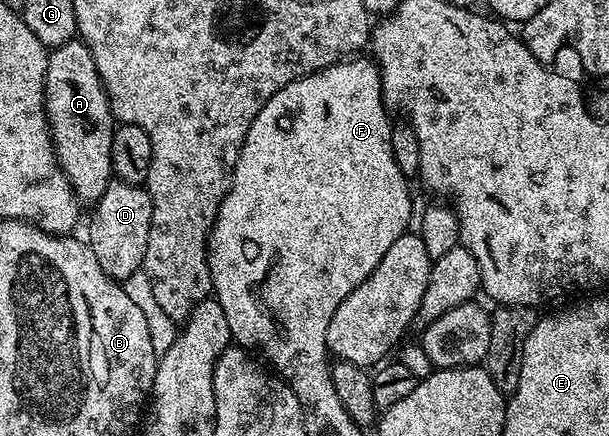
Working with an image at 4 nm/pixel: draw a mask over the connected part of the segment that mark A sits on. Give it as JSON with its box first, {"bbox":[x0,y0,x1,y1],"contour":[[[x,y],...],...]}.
{"bbox":[44,39,114,203],"contour":[[[73,39],[55,46],[49,52],[44,76],[44,110],[48,130],[52,133],[52,145],[56,149],[56,161],[72,184],[76,200],[95,203],[114,180],[114,118],[104,84],[98,69],[94,67],[94,55],[90,55],[90,47],[86,47],[83,41]]]}

